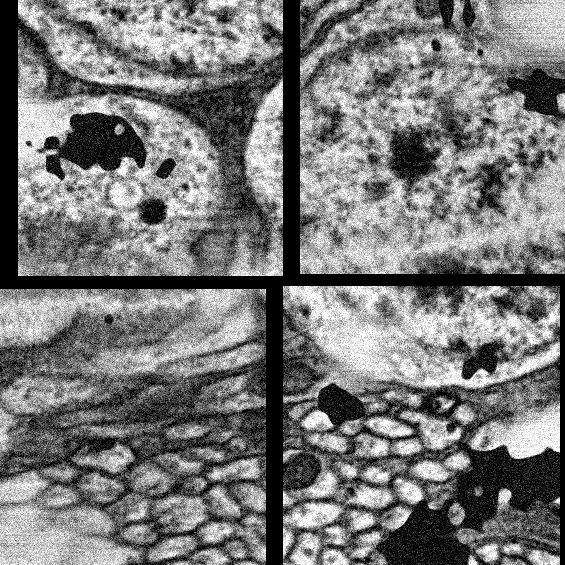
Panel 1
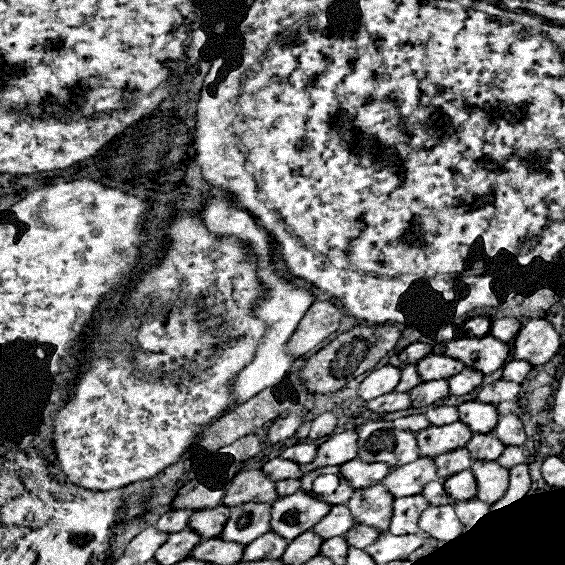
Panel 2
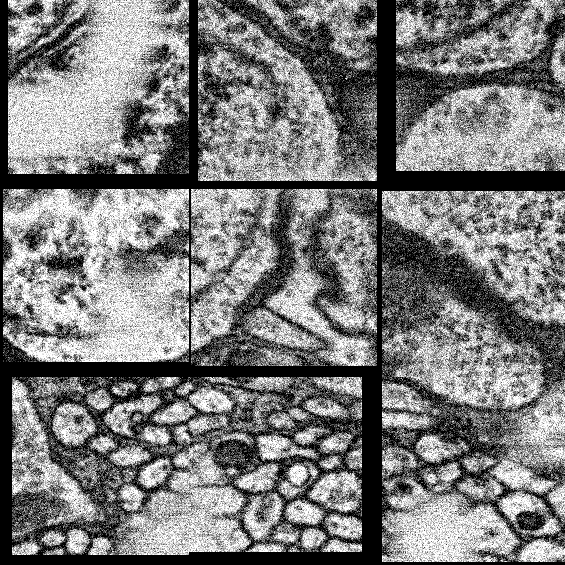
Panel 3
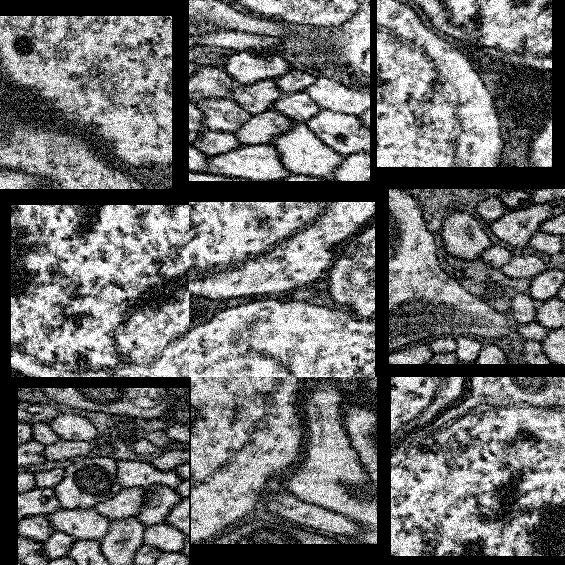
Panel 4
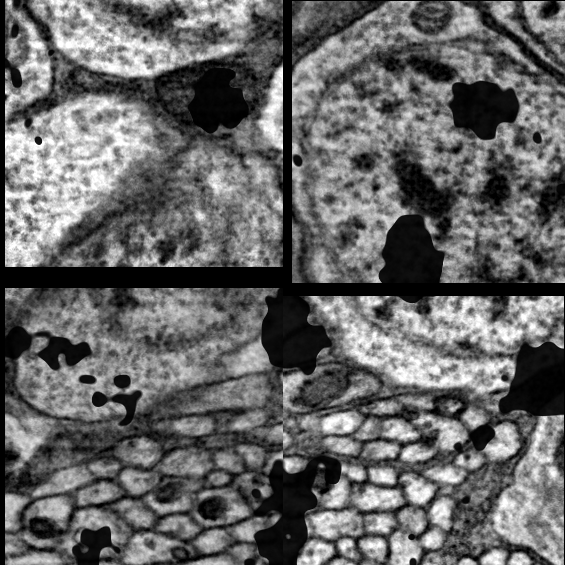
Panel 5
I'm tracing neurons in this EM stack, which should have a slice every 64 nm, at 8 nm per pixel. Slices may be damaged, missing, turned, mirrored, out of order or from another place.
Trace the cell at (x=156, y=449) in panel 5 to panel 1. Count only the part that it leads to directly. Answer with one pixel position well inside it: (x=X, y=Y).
(x=115, y=460)

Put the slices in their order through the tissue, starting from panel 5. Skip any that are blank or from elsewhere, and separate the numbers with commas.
5, 2, 3, 4, 1

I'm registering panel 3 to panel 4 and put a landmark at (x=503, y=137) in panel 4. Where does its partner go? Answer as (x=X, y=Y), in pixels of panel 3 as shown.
(x=348, y=153)

